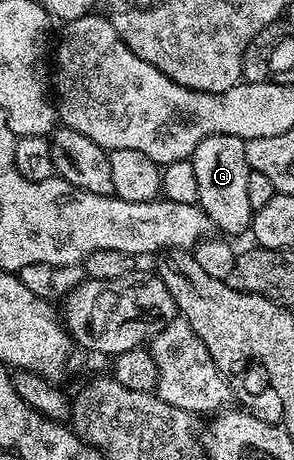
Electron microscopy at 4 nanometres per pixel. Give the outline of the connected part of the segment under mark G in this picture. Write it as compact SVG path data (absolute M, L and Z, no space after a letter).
M207 137L192 153L190 161L193 166L193 174L197 174L197 194L199 195L197 203L202 208L204 216L212 225L216 224L221 231L228 232L228 234L223 233L228 237L239 236L242 232L246 233L250 229L253 215L253 209L249 202L249 182L253 178L253 173L245 158L245 142L240 137Z

